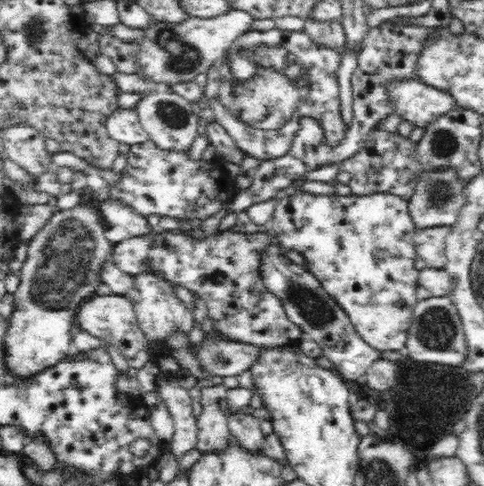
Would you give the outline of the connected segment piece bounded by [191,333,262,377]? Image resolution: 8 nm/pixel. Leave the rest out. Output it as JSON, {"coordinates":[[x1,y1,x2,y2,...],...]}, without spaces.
{"coordinates":[[216,333,201,348,191,348,204,369,221,377,244,374,259,361,262,352,256,346,222,342]]}

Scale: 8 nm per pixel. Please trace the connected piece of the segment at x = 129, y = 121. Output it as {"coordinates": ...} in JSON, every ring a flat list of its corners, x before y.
{"coordinates":[[116,108,104,120,104,129,110,138,117,143,140,144,148,139,148,133,143,127,138,113,133,109]]}

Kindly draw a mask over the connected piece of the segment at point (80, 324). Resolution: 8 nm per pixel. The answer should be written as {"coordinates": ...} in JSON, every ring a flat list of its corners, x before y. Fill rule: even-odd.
{"coordinates":[[122,295,98,296,86,300,80,306,77,314,77,329,82,329,90,335,104,339,104,341,114,345,127,359,127,363,134,369,141,370,144,364,150,362,146,350,147,341,137,324,133,303]]}

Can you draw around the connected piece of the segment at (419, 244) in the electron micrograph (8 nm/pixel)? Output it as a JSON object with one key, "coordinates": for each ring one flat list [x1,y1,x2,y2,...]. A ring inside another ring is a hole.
{"coordinates":[[451,226,417,229,413,236,417,256,434,269,444,269,447,264,446,237]]}

